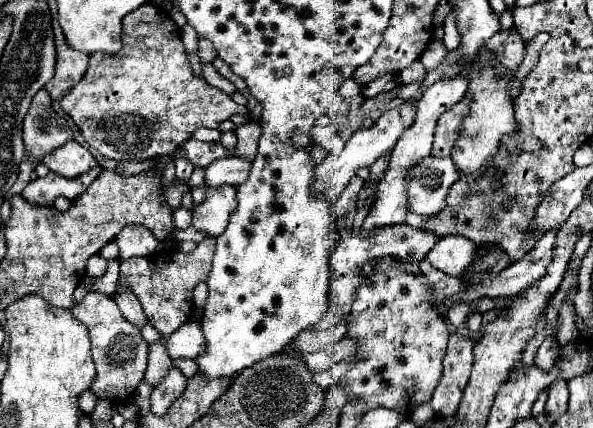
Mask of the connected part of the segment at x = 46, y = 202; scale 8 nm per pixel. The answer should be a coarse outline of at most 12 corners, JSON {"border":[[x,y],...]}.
{"border":[[100,166],[78,178],[48,176],[22,190],[26,202],[52,206],[58,196],[74,200],[96,180]]}

